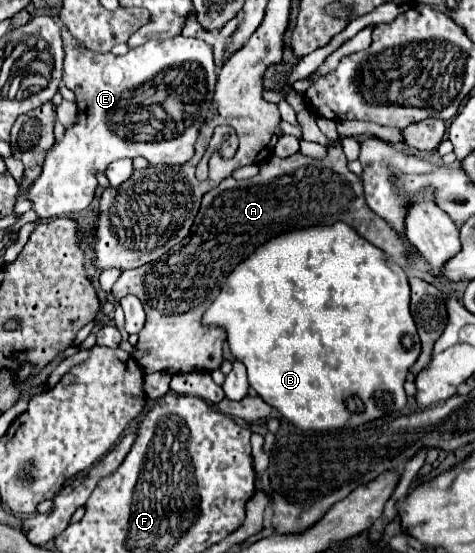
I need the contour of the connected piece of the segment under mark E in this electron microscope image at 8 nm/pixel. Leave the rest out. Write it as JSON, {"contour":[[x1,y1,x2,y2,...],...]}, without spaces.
{"contour":[[61,24,61,40,65,48,63,84,75,92,77,122,65,130,63,138,47,152,39,178,31,184,27,200,41,220,61,214,73,214,85,210,97,188,93,172,103,172,113,160,143,156,149,164,185,164,193,156,193,144,197,140,197,128,213,104,215,92,215,64,211,48,197,38,177,36,173,40,149,40,141,48,129,50,125,56,113,56,111,52,99,54,83,48]]}

